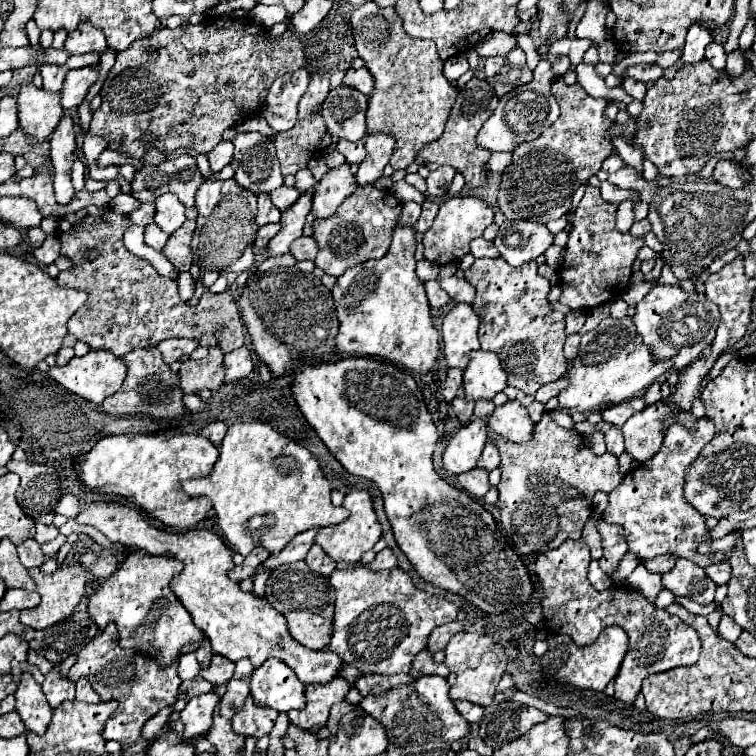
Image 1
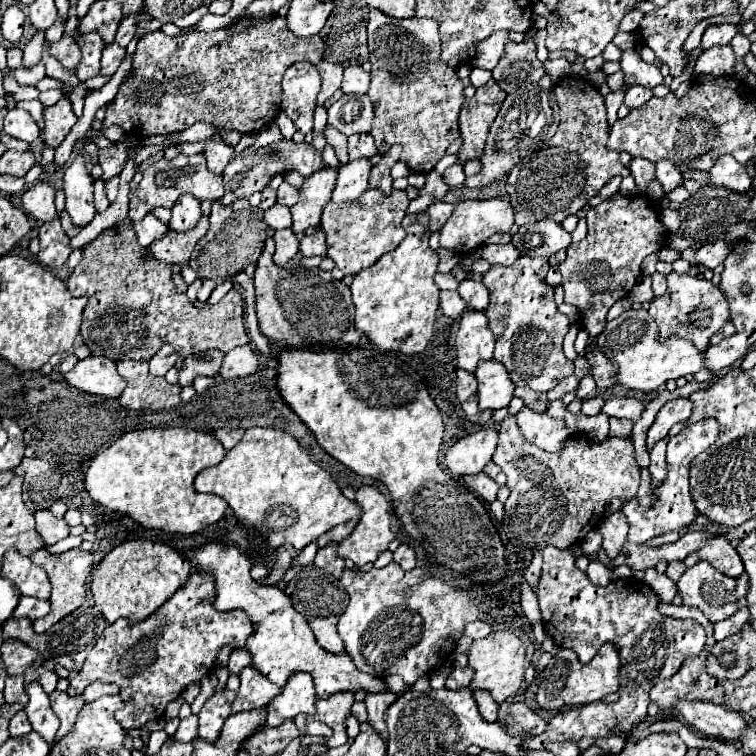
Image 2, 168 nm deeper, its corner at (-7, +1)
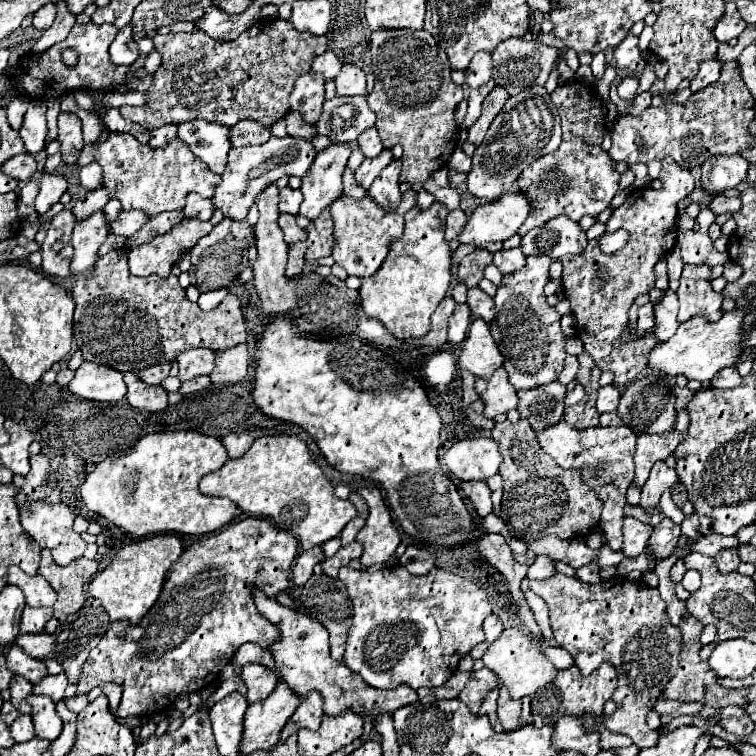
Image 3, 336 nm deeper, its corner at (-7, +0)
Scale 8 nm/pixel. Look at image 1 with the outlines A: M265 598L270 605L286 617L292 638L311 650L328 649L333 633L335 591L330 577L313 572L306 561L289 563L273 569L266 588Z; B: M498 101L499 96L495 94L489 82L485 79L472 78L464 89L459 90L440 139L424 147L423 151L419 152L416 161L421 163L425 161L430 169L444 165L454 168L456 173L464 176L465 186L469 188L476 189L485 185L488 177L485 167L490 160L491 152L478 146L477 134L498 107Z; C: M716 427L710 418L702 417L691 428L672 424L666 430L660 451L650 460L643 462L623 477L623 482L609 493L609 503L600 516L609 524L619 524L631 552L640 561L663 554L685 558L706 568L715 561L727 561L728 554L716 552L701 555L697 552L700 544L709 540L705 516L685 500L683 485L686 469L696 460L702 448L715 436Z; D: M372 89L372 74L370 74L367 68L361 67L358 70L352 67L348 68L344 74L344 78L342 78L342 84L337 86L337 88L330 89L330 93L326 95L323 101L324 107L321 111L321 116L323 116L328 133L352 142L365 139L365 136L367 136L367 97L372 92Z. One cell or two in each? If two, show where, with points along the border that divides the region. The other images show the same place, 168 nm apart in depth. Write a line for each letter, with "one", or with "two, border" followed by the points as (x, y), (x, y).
A: one
B: one
C: one
D: two, border (341, 85), (353, 87), (367, 96)

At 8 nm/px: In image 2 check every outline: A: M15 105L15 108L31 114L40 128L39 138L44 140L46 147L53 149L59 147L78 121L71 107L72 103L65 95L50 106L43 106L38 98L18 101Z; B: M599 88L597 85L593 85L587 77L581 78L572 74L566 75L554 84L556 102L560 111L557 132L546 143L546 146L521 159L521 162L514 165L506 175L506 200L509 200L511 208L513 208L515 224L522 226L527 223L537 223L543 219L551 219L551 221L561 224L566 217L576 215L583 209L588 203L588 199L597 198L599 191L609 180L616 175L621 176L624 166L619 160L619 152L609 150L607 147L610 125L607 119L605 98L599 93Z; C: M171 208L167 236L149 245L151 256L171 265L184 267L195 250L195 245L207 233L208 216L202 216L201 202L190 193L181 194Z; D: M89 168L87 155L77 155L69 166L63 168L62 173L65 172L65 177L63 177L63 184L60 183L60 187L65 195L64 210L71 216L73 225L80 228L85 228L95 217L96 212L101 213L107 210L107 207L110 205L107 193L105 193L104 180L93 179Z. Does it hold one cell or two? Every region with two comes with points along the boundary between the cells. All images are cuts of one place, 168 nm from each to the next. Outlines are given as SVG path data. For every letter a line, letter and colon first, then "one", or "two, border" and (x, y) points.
A: two, border (45, 106), (42, 109), (44, 122), (42, 137), (44, 139)
B: one
C: two, border (201, 215), (190, 230), (184, 232), (170, 230)
D: two, border (93, 179), (92, 197), (93, 206), (96, 211)

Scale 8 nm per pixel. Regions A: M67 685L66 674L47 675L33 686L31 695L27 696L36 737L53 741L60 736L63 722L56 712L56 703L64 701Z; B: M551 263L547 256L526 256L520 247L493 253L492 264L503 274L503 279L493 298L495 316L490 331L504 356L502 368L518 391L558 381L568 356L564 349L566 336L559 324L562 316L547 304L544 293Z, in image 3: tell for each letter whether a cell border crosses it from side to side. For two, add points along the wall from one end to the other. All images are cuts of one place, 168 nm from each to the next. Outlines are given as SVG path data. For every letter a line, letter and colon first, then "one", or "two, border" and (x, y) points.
A: two, border (31, 693), (48, 695), (56, 702)
B: two, border (527, 256), (519, 269), (503, 275)

